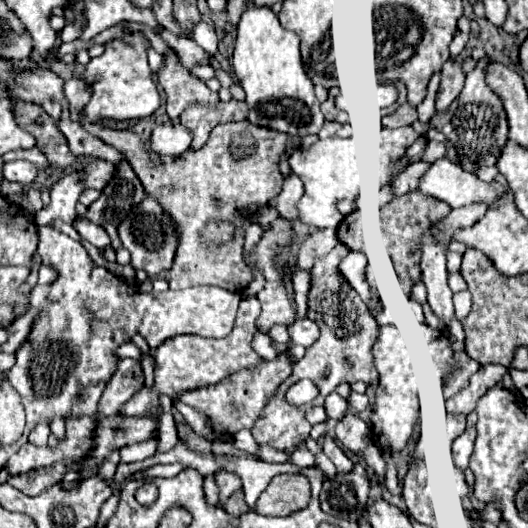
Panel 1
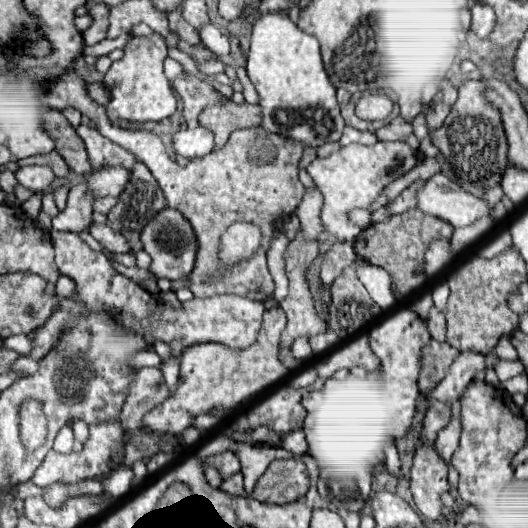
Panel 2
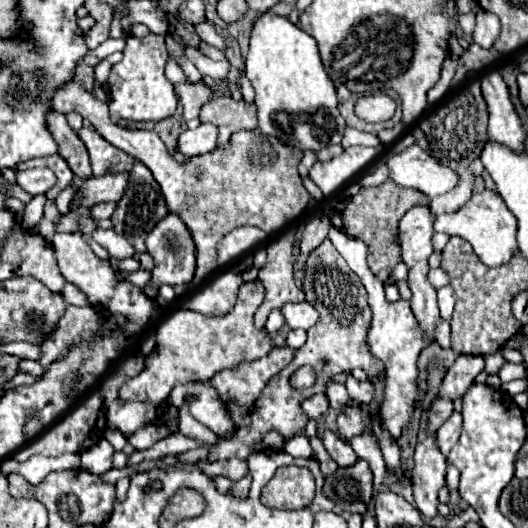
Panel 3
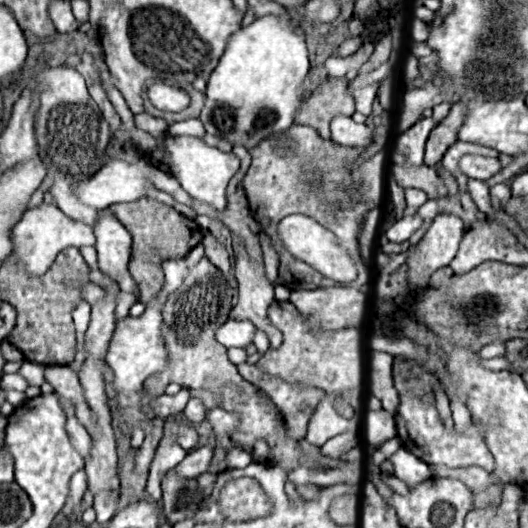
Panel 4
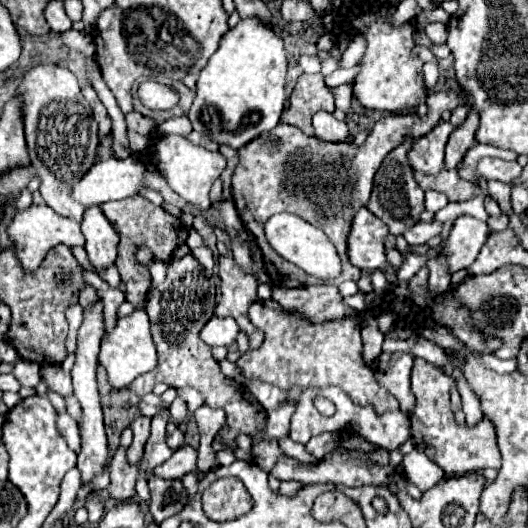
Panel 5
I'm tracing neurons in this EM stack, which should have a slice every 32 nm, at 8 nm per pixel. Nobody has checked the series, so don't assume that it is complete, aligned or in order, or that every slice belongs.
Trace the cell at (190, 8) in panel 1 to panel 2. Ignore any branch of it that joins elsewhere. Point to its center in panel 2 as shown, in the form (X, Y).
(195, 12)

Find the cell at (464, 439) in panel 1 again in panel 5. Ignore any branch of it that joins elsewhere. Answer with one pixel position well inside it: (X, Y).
(66, 427)

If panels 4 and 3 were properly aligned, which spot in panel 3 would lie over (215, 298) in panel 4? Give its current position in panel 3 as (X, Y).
(316, 280)

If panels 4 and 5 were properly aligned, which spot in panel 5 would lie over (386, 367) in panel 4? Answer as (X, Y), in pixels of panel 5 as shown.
(406, 370)

